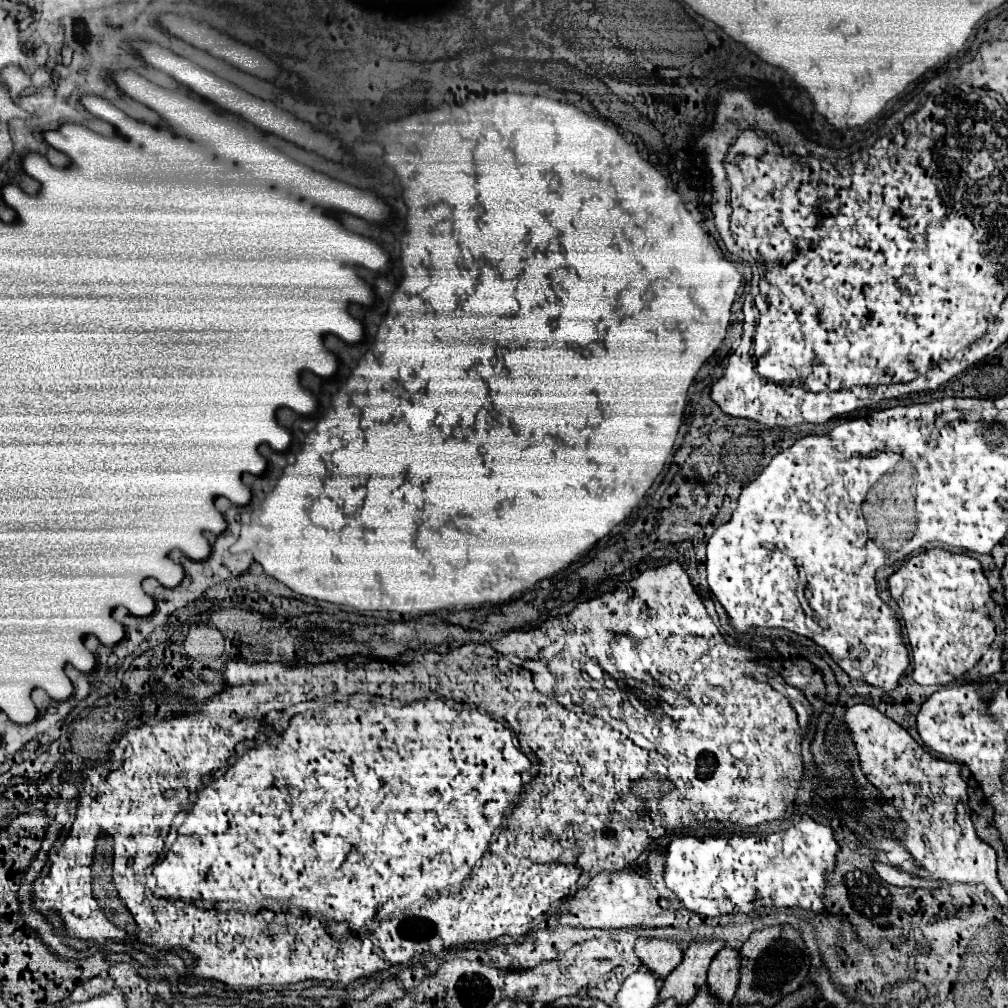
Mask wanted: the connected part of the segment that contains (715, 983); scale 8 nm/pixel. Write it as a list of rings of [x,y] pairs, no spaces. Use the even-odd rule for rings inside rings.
[[[722,948],[710,968],[708,968],[708,990],[710,994],[720,1000],[720,1004],[730,1004],[732,996],[736,994],[738,984],[738,952],[732,948]]]

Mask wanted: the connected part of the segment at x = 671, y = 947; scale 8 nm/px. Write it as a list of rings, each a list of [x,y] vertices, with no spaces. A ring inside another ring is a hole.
[[[638,938],[634,948],[640,964],[648,968],[656,978],[664,980],[682,960],[682,950],[672,940]]]

